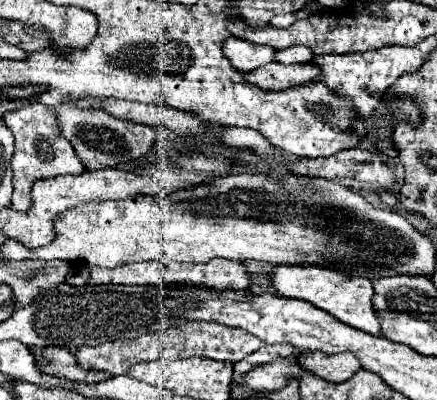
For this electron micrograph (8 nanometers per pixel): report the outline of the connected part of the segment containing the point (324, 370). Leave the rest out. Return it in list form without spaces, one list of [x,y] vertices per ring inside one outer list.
[[[299,351],[299,363],[305,371],[333,383],[341,383],[349,379],[353,373],[361,369],[361,363],[355,355],[329,355],[321,351]]]

